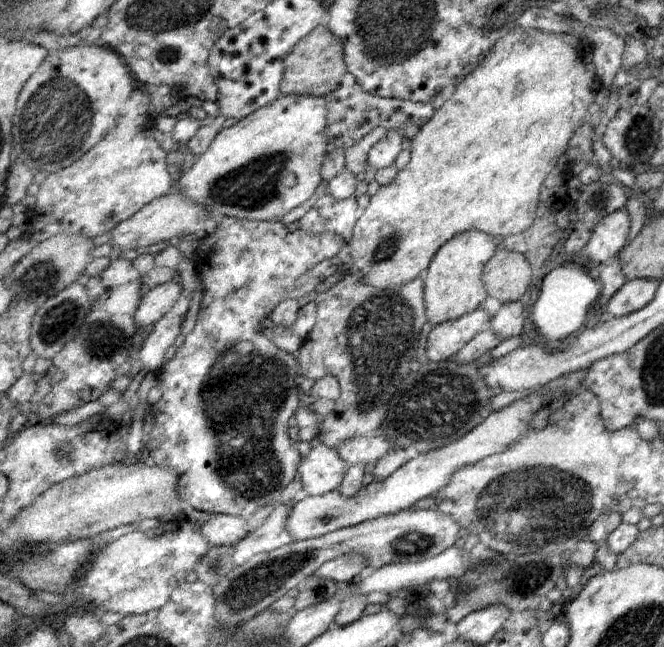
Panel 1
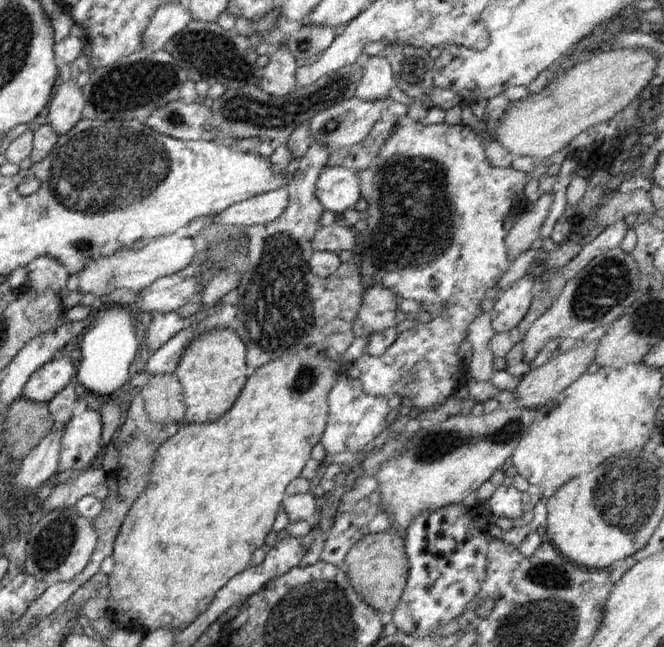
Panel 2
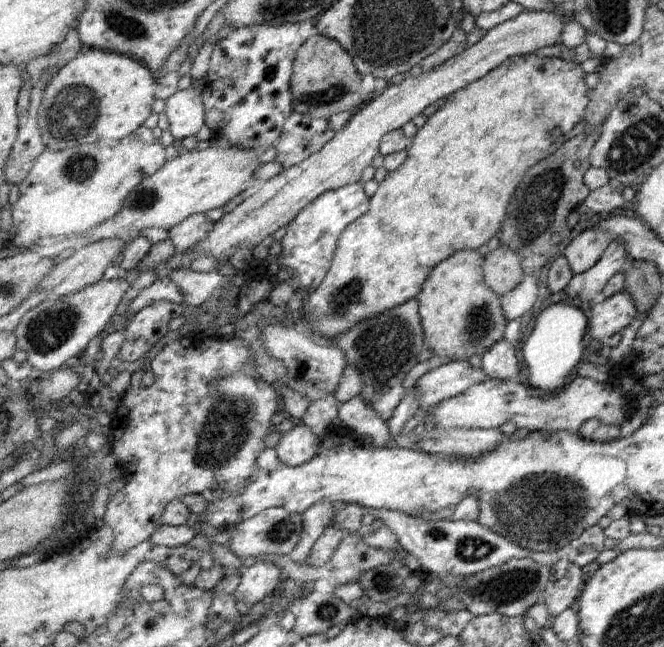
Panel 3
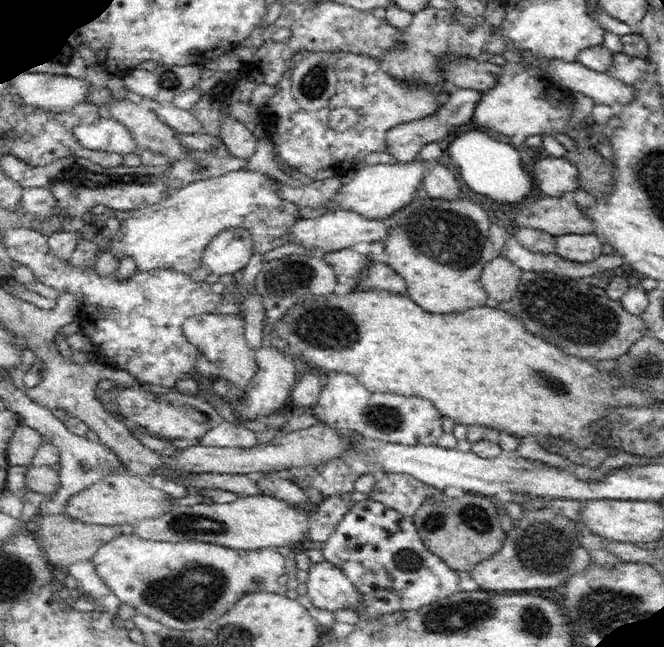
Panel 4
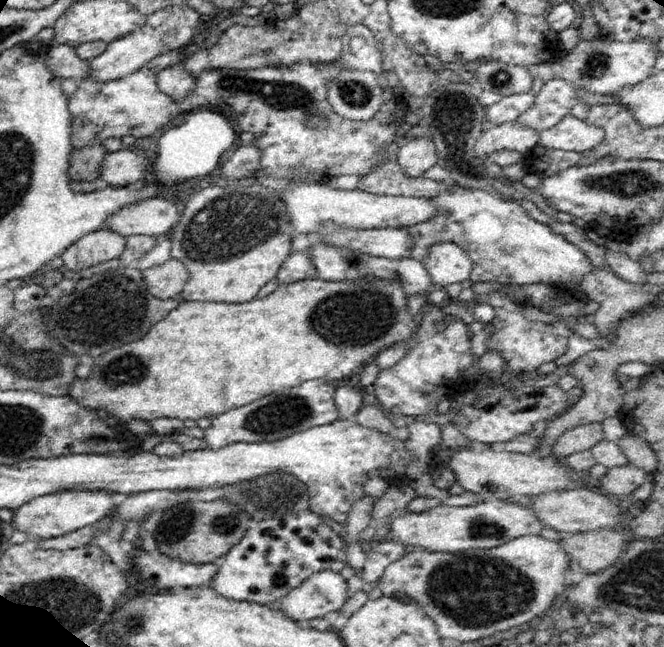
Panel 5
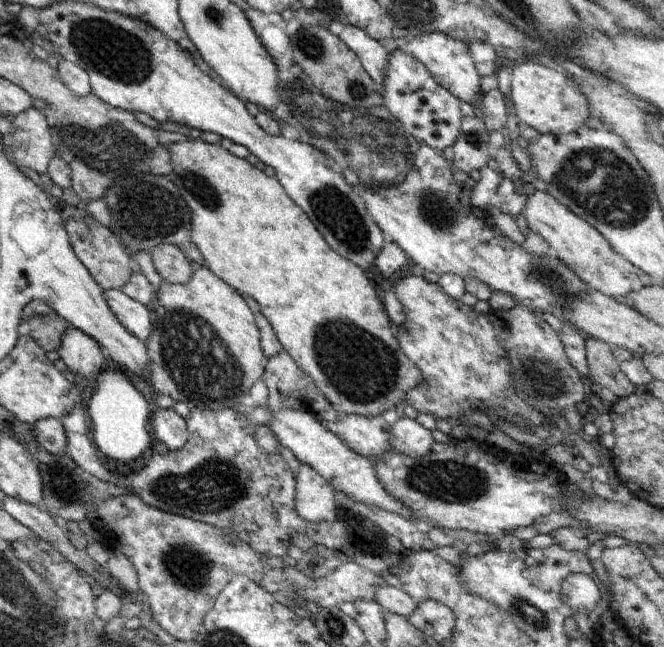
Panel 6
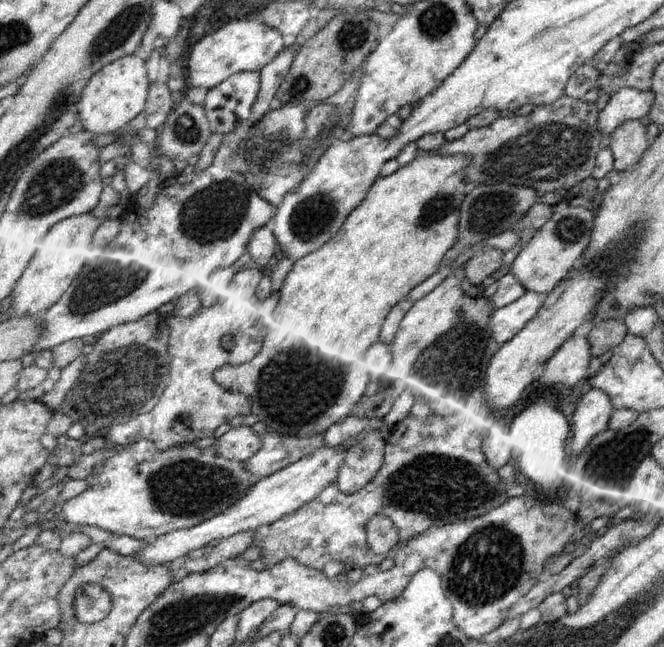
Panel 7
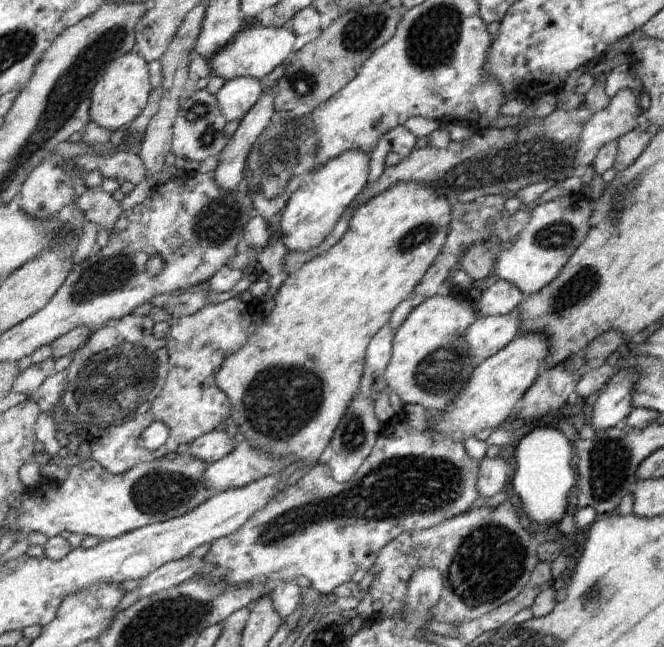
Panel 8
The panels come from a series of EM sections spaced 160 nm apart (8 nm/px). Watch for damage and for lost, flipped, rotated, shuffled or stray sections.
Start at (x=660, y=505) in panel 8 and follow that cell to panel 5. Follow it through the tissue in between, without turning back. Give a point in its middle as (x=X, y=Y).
(x=173, y=27)

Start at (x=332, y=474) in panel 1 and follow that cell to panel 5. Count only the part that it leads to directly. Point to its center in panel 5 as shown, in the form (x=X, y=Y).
(x=446, y=262)

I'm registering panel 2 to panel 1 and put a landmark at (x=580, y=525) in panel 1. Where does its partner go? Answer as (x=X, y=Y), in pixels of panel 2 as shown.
(x=59, y=157)

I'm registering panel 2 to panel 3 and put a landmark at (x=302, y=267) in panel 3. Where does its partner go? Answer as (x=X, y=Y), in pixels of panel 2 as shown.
(x=369, y=375)

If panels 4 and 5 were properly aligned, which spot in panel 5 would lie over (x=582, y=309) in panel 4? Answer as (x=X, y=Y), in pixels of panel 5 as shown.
(x=81, y=306)

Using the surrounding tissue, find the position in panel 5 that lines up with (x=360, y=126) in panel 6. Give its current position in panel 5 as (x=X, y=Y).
(x=247, y=504)

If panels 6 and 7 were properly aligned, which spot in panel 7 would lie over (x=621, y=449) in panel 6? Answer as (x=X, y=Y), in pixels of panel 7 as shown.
(x=47, y=451)

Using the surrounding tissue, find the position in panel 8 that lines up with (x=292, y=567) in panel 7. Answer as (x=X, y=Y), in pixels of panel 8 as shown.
(x=287, y=565)

